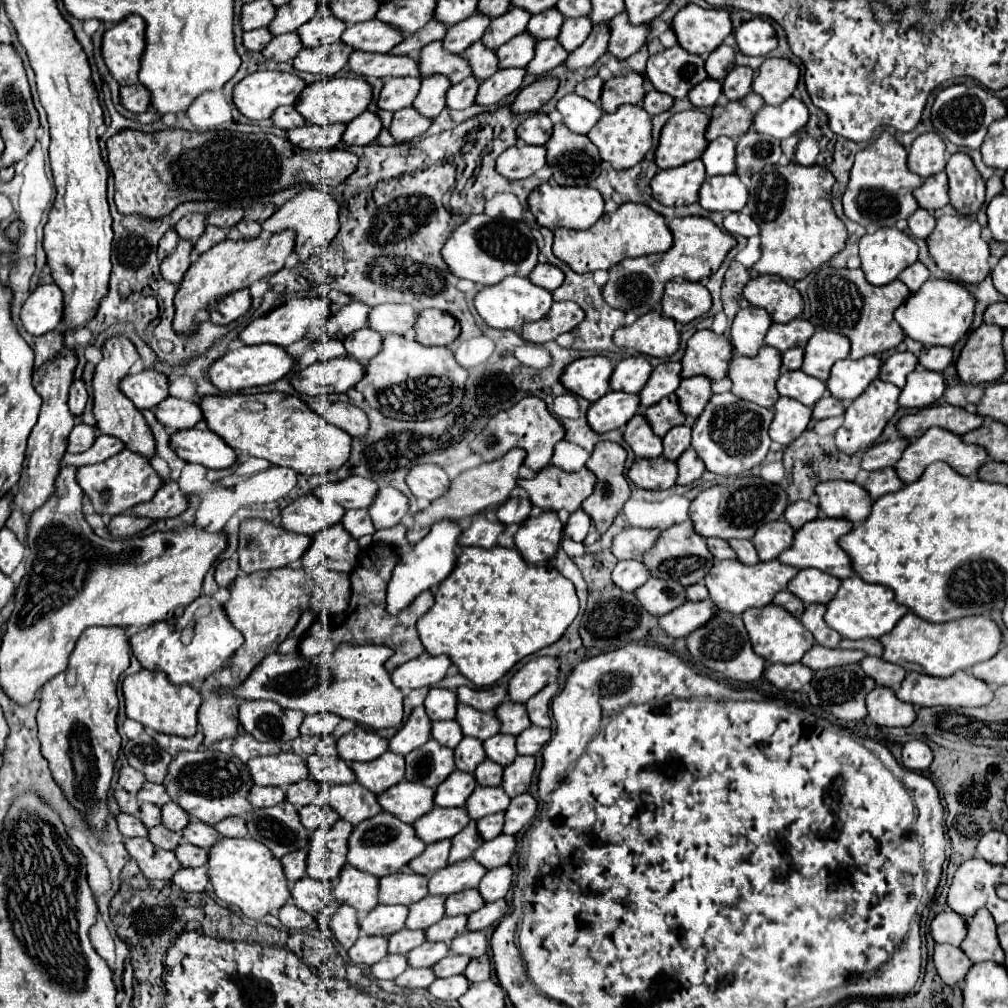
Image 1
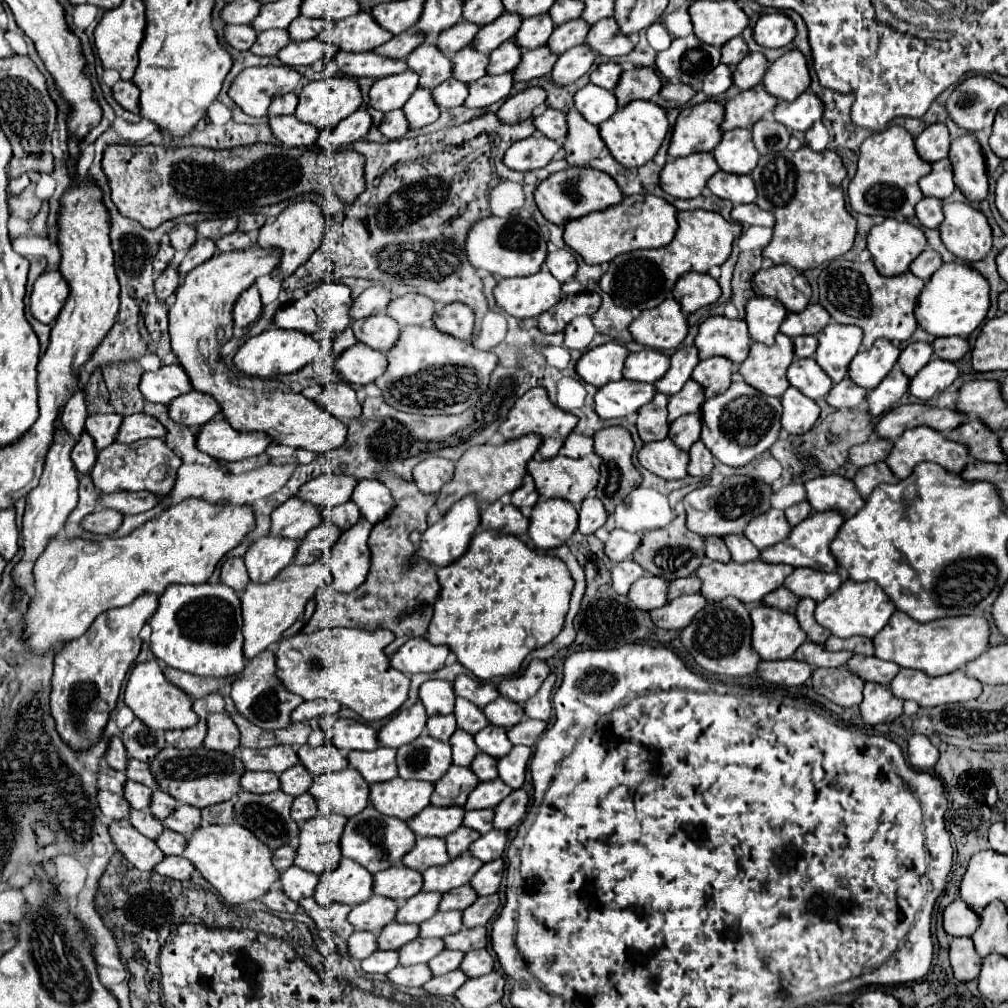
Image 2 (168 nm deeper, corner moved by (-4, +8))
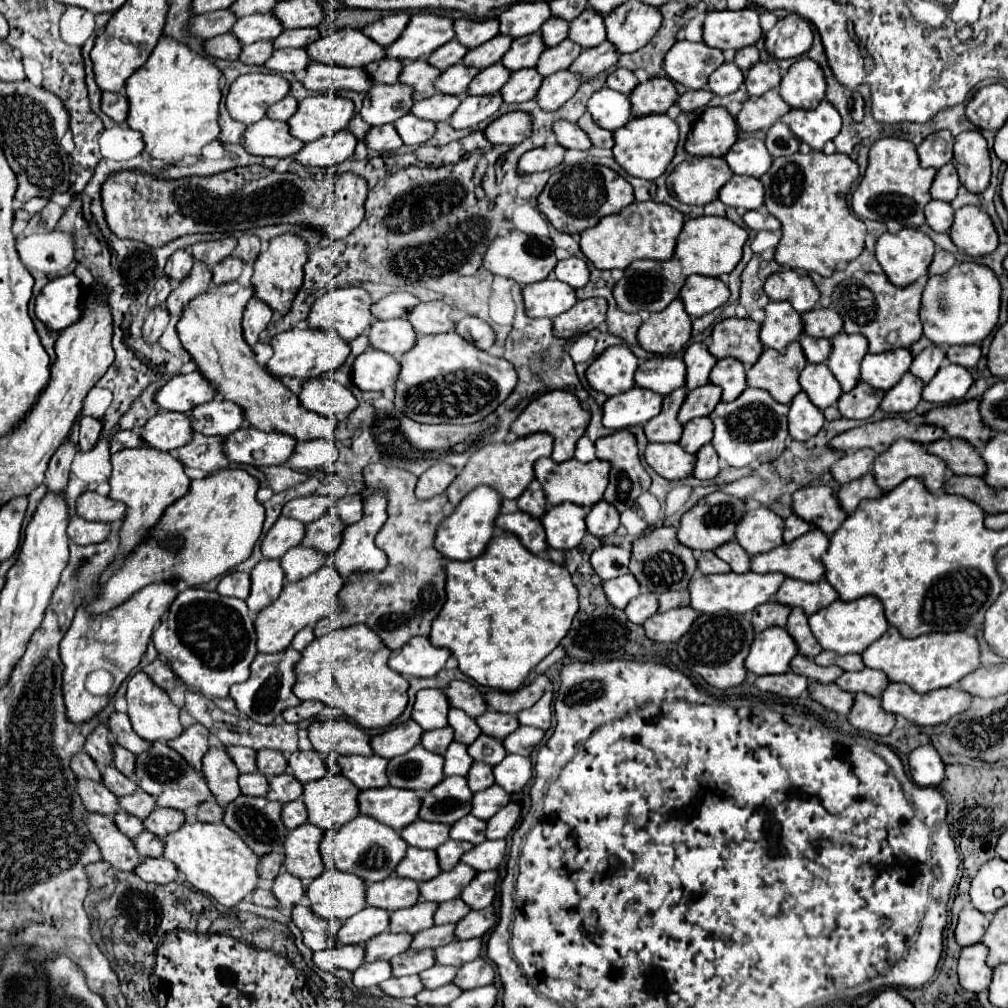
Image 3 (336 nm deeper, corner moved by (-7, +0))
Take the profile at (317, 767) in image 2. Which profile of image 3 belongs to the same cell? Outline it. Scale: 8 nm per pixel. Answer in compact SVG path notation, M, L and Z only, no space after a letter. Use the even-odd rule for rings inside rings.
M294 751L290 755L290 759L288 759L288 765L292 769L292 775L300 783L310 783L310 781L322 779L330 771L332 773L340 773L340 769L334 763L328 767L318 751Z

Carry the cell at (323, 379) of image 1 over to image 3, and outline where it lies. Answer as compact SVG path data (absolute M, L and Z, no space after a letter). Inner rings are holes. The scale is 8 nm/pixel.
M366 351L352 365L352 381L362 391L382 391L394 385L400 363L384 351Z

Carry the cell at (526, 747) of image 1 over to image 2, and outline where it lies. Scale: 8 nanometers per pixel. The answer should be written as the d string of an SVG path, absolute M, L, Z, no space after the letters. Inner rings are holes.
M523 719L519 725L511 727L507 731L507 737L513 745L527 745L533 747L537 743L537 739L543 735L547 723L539 721L539 719Z

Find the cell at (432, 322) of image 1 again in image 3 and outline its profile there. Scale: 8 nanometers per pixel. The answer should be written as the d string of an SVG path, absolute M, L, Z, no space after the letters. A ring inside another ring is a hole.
M464 317L454 325L454 331L460 333L468 343L478 345L478 349L490 349L494 345L494 331L490 325L478 317Z

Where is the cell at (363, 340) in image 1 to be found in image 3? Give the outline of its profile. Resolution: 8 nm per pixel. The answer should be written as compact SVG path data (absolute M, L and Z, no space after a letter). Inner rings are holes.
M374 319L368 333L370 345L374 349L380 349L384 353L394 355L400 359L416 341L414 329L410 329L410 323L406 319L390 319L390 321L378 321Z

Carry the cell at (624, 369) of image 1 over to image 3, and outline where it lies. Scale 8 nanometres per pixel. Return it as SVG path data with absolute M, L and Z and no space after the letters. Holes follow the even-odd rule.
M654 357L644 361L634 379L638 387L654 389L656 393L668 395L672 389L678 389L684 385L686 377L686 365L678 357Z

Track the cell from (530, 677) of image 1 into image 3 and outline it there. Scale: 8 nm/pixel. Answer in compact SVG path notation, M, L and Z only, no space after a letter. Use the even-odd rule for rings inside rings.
M538 675L530 685L522 687L522 689L486 693L486 703L500 713L516 715L524 709L530 709L544 695L548 685L550 685L550 679L546 675Z

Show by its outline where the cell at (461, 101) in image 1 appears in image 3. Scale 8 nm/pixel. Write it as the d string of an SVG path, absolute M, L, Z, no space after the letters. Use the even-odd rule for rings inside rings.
M436 93L430 99L418 101L412 107L412 113L420 119L428 119L428 121L444 121L448 117L452 117L452 113L458 109L460 105L460 97L454 95L444 95L444 93Z

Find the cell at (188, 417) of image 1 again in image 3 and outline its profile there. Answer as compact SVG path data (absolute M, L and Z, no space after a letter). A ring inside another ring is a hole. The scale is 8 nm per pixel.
M212 399L198 405L188 413L192 417L192 429L202 435L226 437L244 423L244 413L236 403L224 399Z

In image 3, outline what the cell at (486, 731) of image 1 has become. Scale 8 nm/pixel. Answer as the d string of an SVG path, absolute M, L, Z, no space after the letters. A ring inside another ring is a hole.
M456 707L450 709L448 723L454 729L454 741L466 743L466 745L470 745L482 733L482 729L476 725L476 721L470 715L466 715L462 709L456 709Z

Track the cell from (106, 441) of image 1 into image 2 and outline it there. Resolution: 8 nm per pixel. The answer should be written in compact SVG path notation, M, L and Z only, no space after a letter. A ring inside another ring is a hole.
M135 413L123 419L117 441L119 443L135 443L139 439L147 439L147 437L165 437L167 429L163 427L161 421L157 421L153 415L147 413Z

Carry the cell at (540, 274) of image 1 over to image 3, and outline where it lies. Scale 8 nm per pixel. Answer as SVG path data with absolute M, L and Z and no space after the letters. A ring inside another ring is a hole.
M568 257L564 261L558 261L556 269L554 269L554 277L558 281L564 281L568 283L570 287L574 289L580 289L588 283L588 267L586 267L586 261L582 259L576 259L576 257Z

